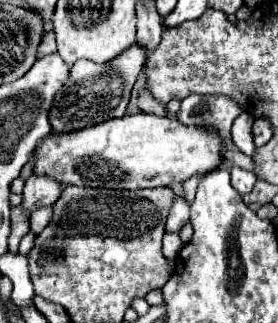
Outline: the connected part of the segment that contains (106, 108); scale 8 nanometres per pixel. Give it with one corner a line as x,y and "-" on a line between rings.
138,45
130,47
130,51
124,51
122,55
118,55
118,59
112,59
104,67
94,65
86,59
78,61
70,69
70,79
66,81
66,87
58,91
58,97
54,97
54,107
50,109
52,129
56,133
62,133
62,131
90,127
106,119
124,117
126,105
130,101
130,91
136,83
138,73
144,69
144,63
146,63
146,53
142,53

